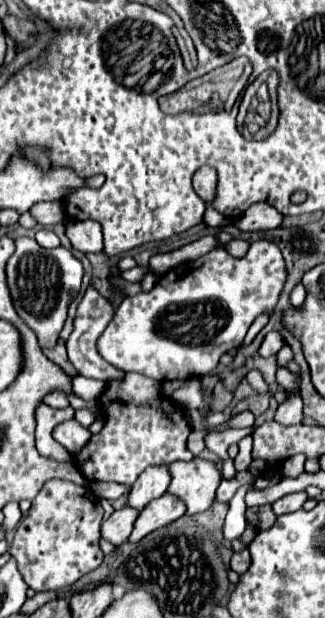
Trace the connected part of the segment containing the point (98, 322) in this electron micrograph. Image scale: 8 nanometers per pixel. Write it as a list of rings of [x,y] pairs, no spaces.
[[[90,285],[86,290],[86,295],[78,307],[78,315],[74,319],[74,331],[66,343],[68,347],[68,359],[74,365],[74,369],[78,371],[78,375],[84,377],[92,377],[92,379],[100,379],[100,381],[108,381],[108,379],[122,379],[122,371],[112,367],[108,361],[104,361],[96,349],[96,341],[100,337],[100,333],[106,329],[106,325],[110,323],[110,319],[114,317],[114,309],[110,305],[108,299],[104,299],[96,289]]]

